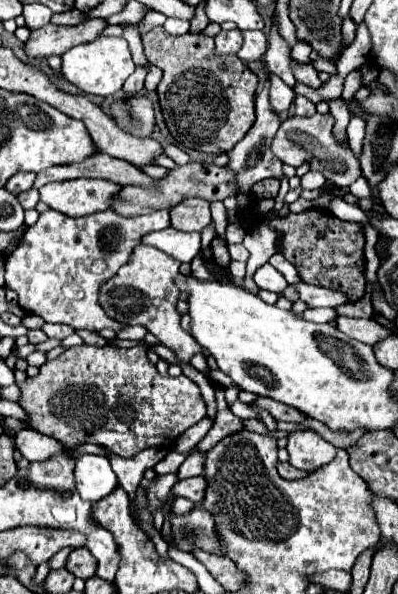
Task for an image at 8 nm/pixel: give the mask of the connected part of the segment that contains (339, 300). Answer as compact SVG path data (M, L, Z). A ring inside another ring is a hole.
M297 282L293 284L293 288L297 290L299 294L299 300L305 302L307 306L315 308L315 306L339 306L339 304L345 304L347 298L345 294L337 292L337 290L329 290L329 288L323 288L323 286L313 286L313 284L305 284L305 282Z

